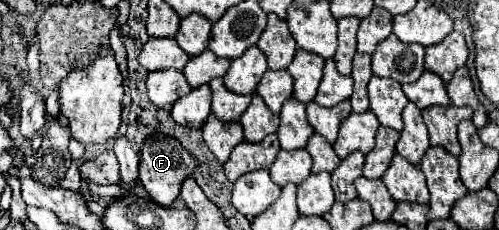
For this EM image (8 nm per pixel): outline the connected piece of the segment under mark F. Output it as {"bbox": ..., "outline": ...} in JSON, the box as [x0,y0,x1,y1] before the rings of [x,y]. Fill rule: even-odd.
{"bbox":[139,132,197,206],"outline":[[[153,132],[141,146],[141,160],[139,160],[139,180],[143,184],[143,188],[149,192],[151,200],[157,202],[159,206],[171,206],[173,200],[179,196],[181,184],[187,176],[193,174],[197,160],[181,146],[179,140],[161,134],[161,132]]]}

